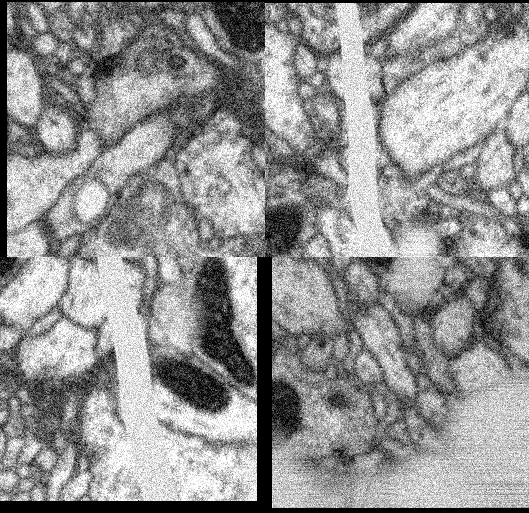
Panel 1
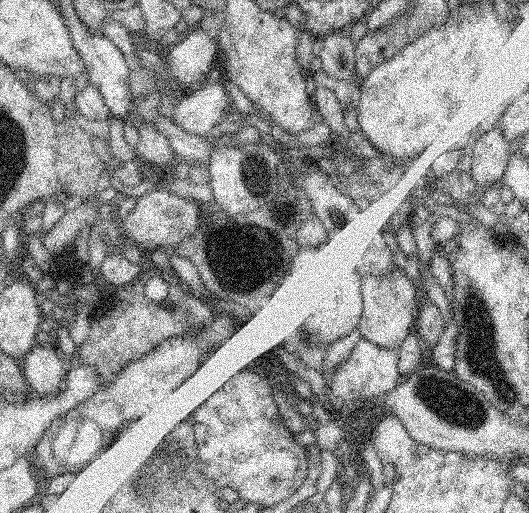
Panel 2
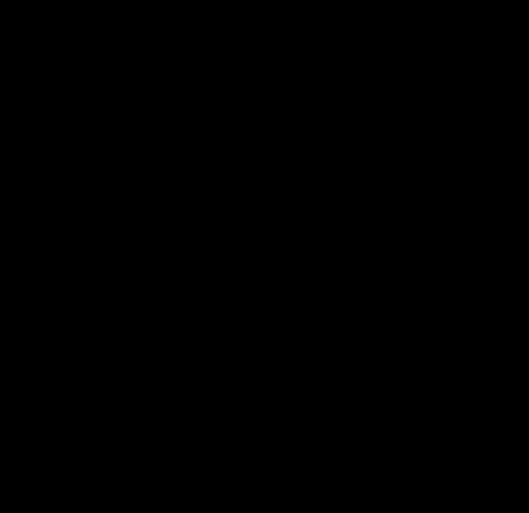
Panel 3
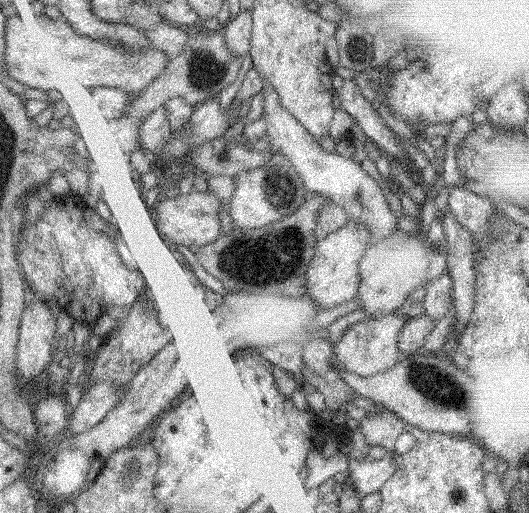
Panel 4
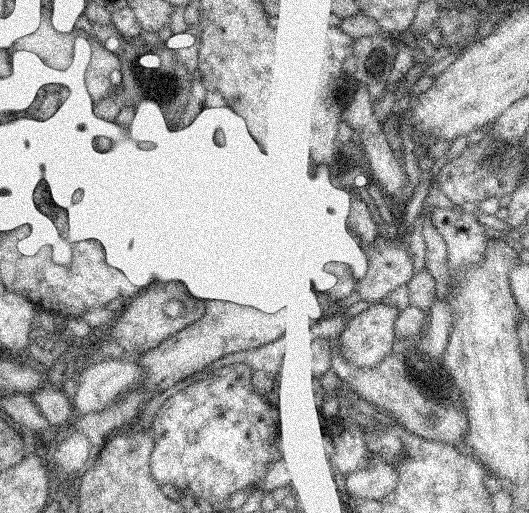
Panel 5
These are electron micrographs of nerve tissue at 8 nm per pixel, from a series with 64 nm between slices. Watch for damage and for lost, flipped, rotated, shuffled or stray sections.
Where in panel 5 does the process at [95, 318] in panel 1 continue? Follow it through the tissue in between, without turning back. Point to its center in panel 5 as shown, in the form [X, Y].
[384, 265]

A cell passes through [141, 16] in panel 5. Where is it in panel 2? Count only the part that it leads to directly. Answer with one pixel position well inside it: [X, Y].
[160, 17]

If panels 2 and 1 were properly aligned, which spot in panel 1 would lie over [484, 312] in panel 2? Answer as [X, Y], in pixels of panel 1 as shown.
[217, 288]

